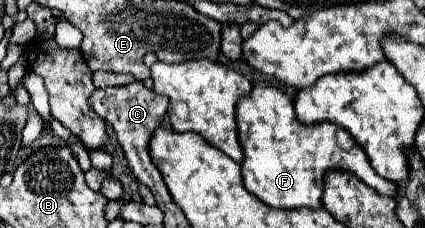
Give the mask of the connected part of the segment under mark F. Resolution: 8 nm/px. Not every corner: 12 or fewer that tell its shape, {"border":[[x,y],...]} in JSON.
{"border":[[279,87],[235,109],[243,185],[275,209],[319,209],[323,173],[397,185],[329,121],[301,123]]}

